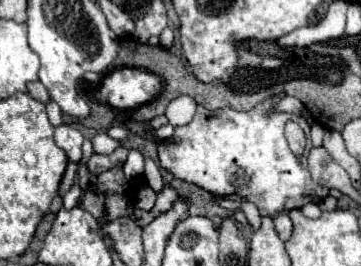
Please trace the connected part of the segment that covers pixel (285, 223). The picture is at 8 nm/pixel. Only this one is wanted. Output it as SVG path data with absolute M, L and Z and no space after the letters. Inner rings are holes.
M278 213L276 217L274 217L274 223L276 223L276 231L278 231L278 235L280 235L280 239L282 241L288 241L290 239L290 235L292 235L292 219L288 217L288 213Z

